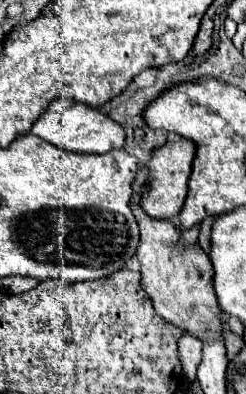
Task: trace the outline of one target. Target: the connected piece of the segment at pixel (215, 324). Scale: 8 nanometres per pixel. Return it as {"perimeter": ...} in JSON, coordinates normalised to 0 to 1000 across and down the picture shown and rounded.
{"perimeter":[[[561,477],[528,508],[528,528],[545,513],[537,543],[569,579],[569,619],[553,650],[577,665],[577,721],[626,766],[634,797],[821,868],[878,868],[878,858],[911,858],[919,838],[894,817],[894,777],[870,741],[870,680],[846,645],[805,619],[740,645],[699,640],[691,619],[724,609],[715,569],[699,569],[699,558],[618,558],[593,548],[593,538],[561,523],[569,492],[577,477]]]}

